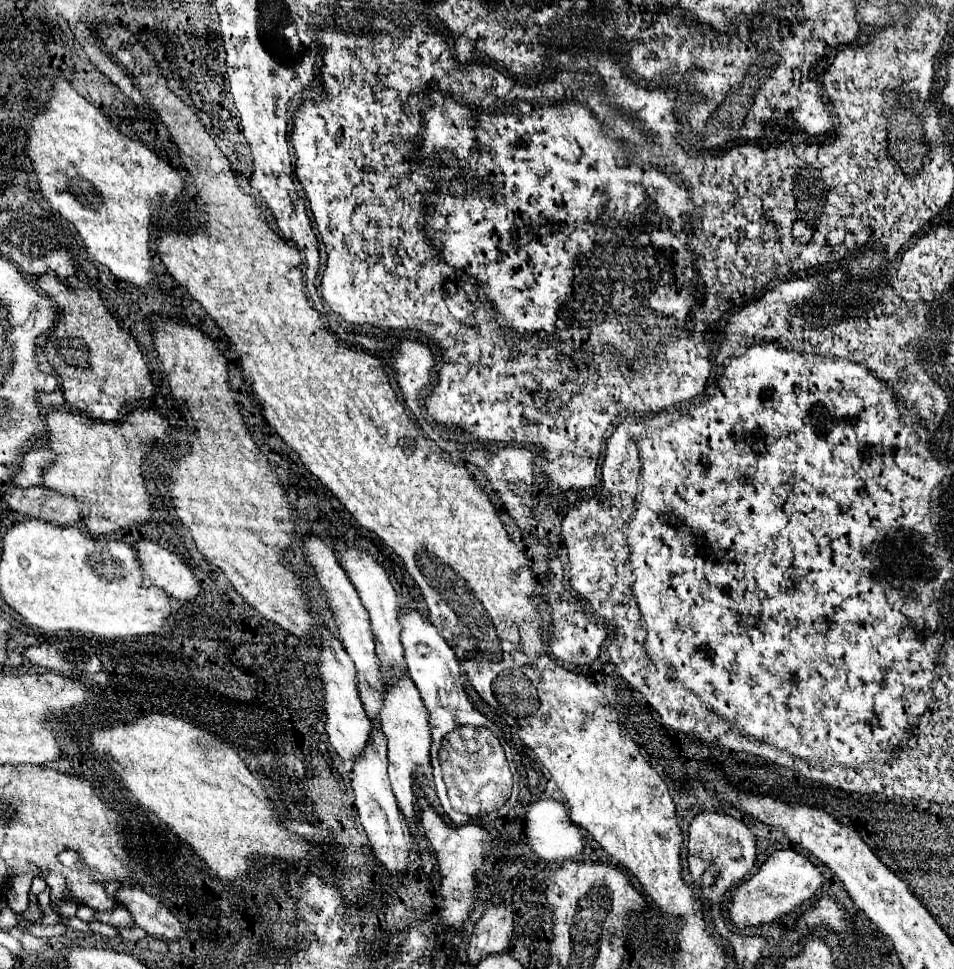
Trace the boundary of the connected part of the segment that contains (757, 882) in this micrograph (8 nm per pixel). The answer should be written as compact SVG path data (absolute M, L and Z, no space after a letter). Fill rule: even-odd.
M779 850L769 856L769 860L761 866L757 874L753 874L733 892L733 900L729 904L729 918L737 928L769 924L801 906L805 900L813 898L823 886L825 876L815 862L795 850Z

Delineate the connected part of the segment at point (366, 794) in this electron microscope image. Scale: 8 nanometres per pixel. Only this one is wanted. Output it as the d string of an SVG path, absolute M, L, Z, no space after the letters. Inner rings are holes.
M373 722L373 736L361 756L361 760L353 766L353 790L355 790L355 806L359 820L367 832L367 838L371 842L375 858L389 870L397 874L409 872L409 846L407 846L407 834L405 826L401 824L401 814L397 808L395 794L391 790L389 778L387 778L387 738L381 732L381 726Z

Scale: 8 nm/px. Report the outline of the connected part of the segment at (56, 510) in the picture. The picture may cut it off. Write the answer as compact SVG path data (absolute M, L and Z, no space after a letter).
M11 488L5 494L7 504L25 516L53 522L57 526L69 526L83 522L81 510L73 496L61 494L51 488Z

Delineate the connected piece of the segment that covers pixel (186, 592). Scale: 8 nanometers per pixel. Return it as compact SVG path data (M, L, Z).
M139 540L135 548L143 560L143 586L159 586L181 602L191 602L201 594L199 580L177 554L147 540Z

